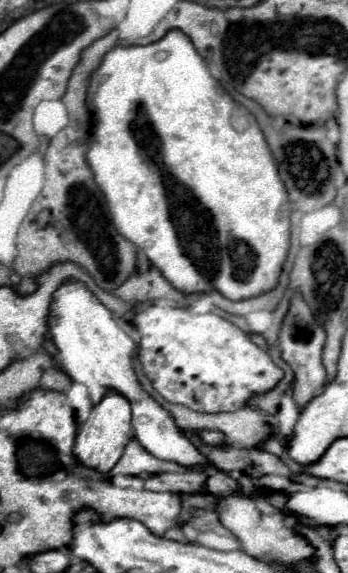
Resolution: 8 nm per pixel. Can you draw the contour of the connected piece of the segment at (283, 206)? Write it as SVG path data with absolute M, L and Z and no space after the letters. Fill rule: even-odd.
M170 30L164 34L164 38L146 46L114 46L110 52L106 52L102 64L90 76L86 106L88 110L92 110L92 130L86 162L92 168L94 180L108 202L114 226L122 236L126 236L146 254L146 258L166 276L166 280L170 280L170 284L174 284L174 288L186 294L218 290L230 300L254 298L258 296L258 292L268 292L270 288L274 288L282 272L282 264L288 256L290 244L290 202L286 196L286 188L278 176L278 168L264 140L260 124L250 114L250 110L238 104L210 74L208 64L196 52L192 40L182 30Z

